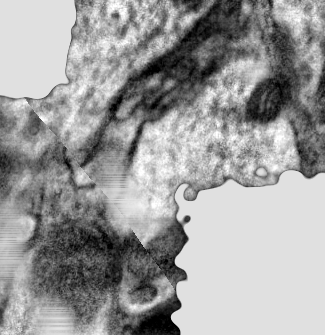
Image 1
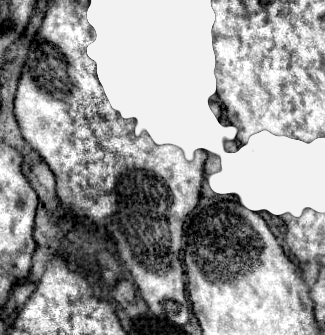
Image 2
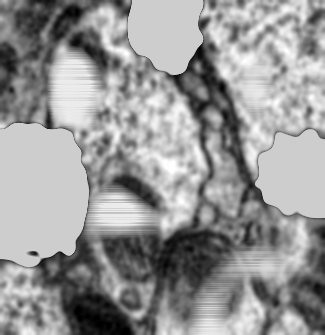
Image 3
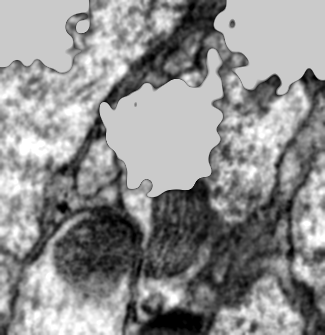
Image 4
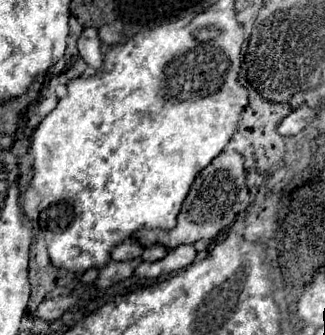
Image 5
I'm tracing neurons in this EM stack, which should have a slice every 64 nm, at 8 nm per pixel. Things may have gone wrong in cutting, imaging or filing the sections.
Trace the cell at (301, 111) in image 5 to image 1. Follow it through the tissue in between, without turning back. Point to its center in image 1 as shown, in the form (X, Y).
(24, 224)

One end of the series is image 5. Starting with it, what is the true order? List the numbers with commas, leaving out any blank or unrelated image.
5, 1, 3, 4, 2

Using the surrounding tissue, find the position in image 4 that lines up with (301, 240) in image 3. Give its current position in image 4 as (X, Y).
(8, 196)

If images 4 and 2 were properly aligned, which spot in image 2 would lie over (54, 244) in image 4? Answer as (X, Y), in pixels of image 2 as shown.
(270, 244)

